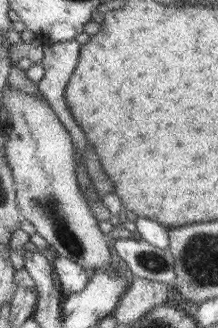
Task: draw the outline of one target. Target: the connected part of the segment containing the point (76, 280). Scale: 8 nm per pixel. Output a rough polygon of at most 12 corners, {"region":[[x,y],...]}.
{"region":[[51,254],[53,269],[64,294],[82,292],[91,269]]}

